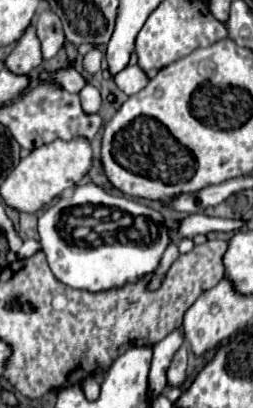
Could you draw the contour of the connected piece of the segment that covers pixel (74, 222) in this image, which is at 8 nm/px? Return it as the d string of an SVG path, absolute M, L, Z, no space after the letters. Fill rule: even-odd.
M93 183L79 185L69 197L61 197L57 205L49 207L39 217L39 237L41 237L39 239L41 249L47 255L47 263L53 275L61 283L85 291L105 291L111 287L121 287L129 281L137 281L139 277L157 269L159 259L165 247L169 245L167 225L159 211L129 201L125 197L109 195ZM87 207L91 209L87 211L89 215L81 213L81 209ZM99 207L107 207L115 213L125 213L125 227L97 233L95 229L85 225L85 221L89 219L79 219L79 217L93 217L95 209ZM125 229L135 229L135 239L127 239ZM75 243L89 243L89 245L75 245Z

